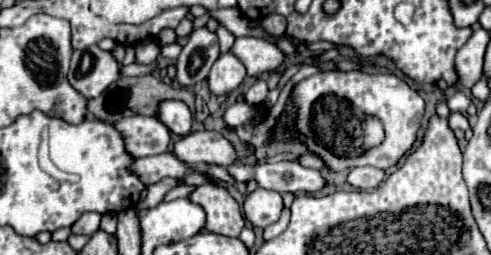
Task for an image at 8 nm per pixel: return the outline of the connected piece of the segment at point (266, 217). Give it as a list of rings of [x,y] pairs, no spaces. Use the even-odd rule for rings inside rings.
[[[255,189],[245,197],[245,217],[251,225],[265,229],[267,225],[275,223],[283,211],[283,199],[277,191],[269,189]]]

